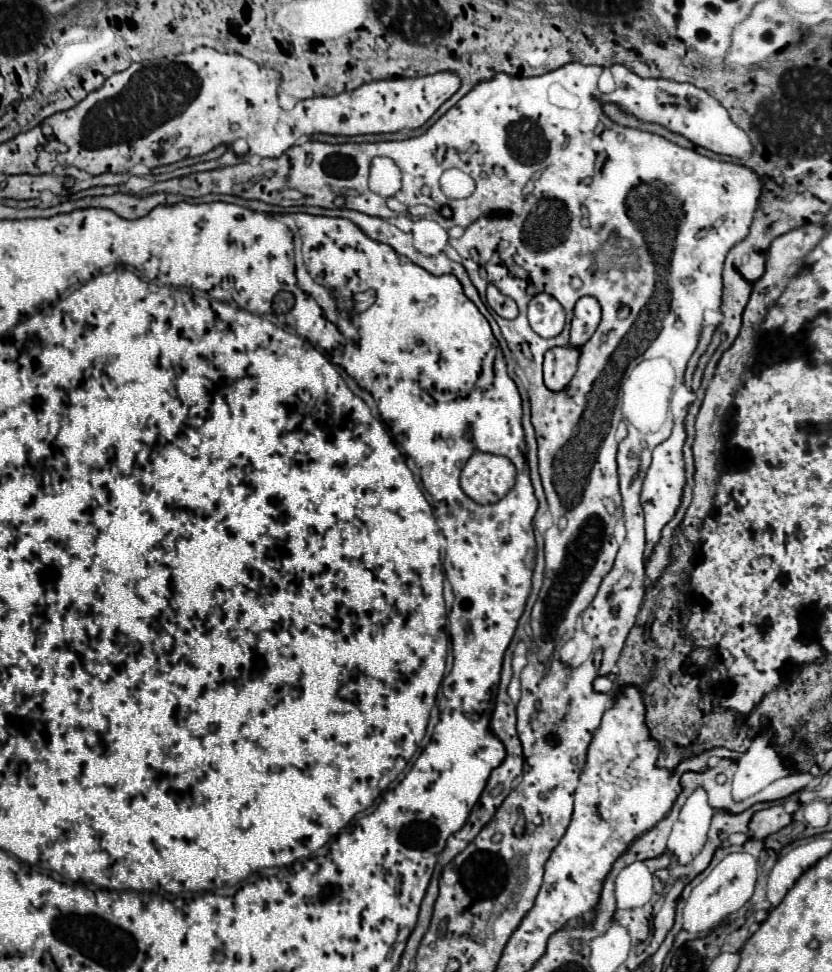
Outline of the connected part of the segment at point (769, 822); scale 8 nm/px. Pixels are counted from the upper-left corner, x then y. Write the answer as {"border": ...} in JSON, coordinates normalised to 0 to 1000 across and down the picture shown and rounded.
{"border":[[[928,828],[923,832],[913,832],[904,838],[904,845],[899,847],[901,859],[906,863],[918,863],[940,851],[945,851],[952,845],[952,838],[940,832],[940,828]]]}

